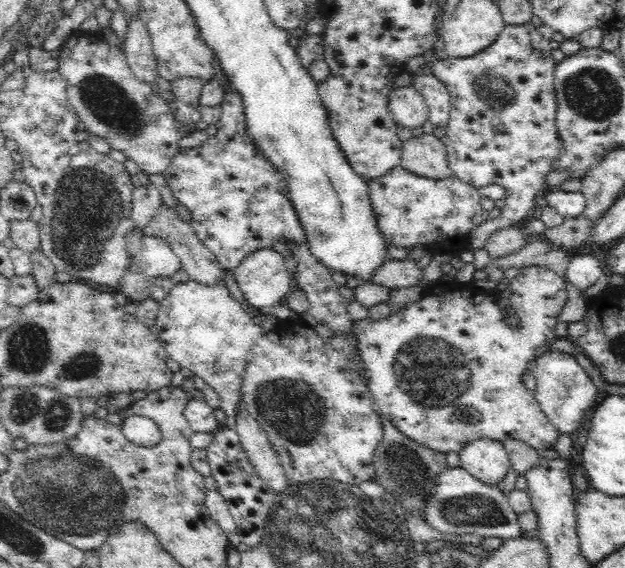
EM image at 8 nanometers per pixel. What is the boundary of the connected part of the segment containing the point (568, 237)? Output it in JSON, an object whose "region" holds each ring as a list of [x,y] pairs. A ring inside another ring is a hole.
{"region":[[[567,217],[563,223],[554,228],[547,228],[544,232],[546,240],[554,248],[571,251],[582,246],[590,238],[590,228],[594,221],[584,217]]]}

